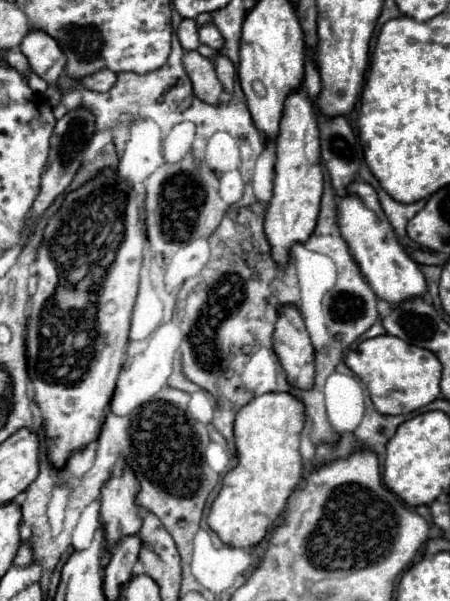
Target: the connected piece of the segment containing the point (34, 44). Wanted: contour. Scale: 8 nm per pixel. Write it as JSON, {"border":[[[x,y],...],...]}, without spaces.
{"border":[[[30,31],[20,43],[20,51],[26,55],[32,73],[42,77],[50,85],[58,81],[64,69],[66,57],[62,55],[62,49],[58,47],[58,43],[50,39],[50,35],[42,31]]]}

